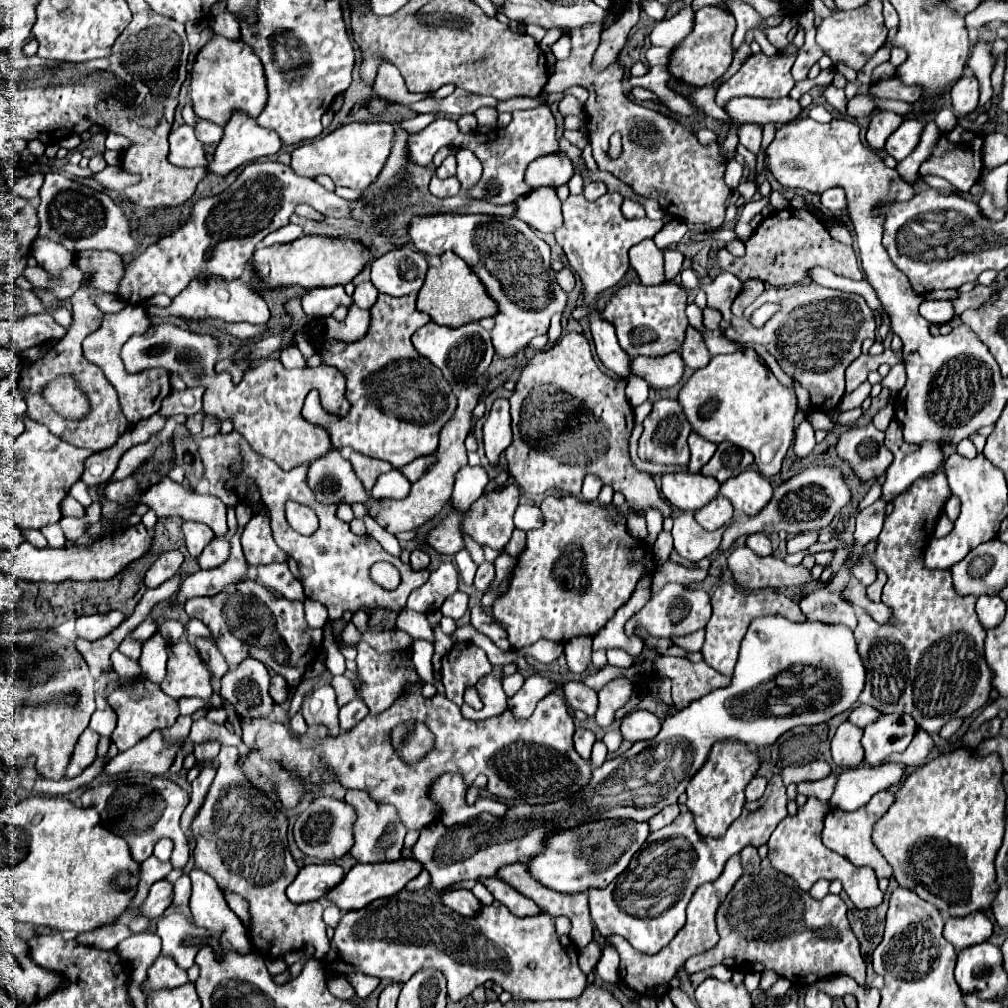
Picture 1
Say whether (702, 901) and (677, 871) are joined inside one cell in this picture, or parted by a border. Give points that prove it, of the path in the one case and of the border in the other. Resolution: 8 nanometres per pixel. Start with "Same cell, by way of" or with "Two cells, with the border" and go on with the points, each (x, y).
Two cells, with the border (668, 944), (685, 925), (687, 906), (690, 904), (696, 889), (699, 889), (704, 883), (715, 881), (722, 874), (726, 861), (735, 855)

